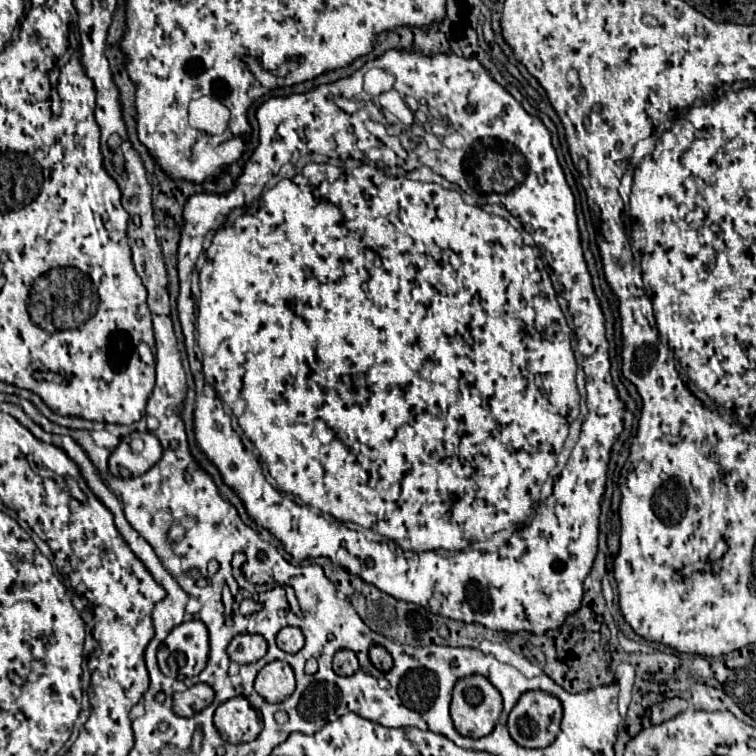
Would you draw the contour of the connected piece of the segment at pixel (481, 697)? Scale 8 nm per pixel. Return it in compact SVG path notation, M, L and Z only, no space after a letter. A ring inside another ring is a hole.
M480 674L464 676L456 682L450 702L454 728L462 736L488 736L502 714L500 692Z

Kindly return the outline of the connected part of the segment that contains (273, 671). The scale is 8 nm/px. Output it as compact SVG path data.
M286 662L266 664L254 682L254 690L270 704L278 704L294 692L294 672Z

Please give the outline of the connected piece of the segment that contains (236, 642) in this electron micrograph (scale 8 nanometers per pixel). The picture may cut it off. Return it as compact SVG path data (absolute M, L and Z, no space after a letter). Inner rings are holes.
M240 634L228 646L228 656L238 664L258 662L266 654L266 640L258 634Z

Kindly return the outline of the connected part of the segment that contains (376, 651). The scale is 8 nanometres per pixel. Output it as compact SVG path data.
M372 646L370 648L370 660L380 672L388 672L392 668L392 656L382 646Z

